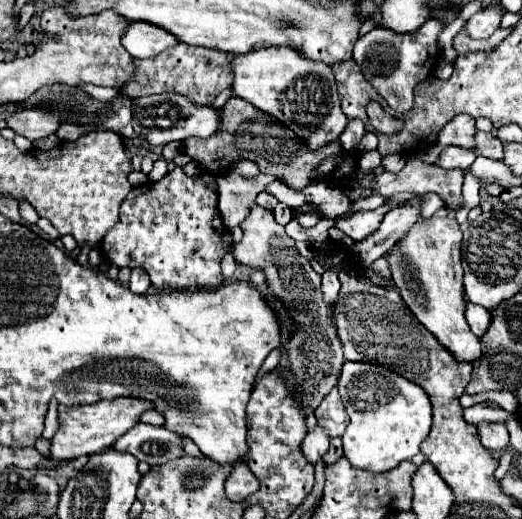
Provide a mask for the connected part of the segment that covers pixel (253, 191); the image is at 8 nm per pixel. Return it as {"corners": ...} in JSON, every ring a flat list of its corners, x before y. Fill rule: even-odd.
{"corners":[[239,174,217,176,219,186,219,212,227,228,235,228,245,220,249,204,253,198,265,190,265,186,275,180,271,174,259,174,255,180,245,180]]}

